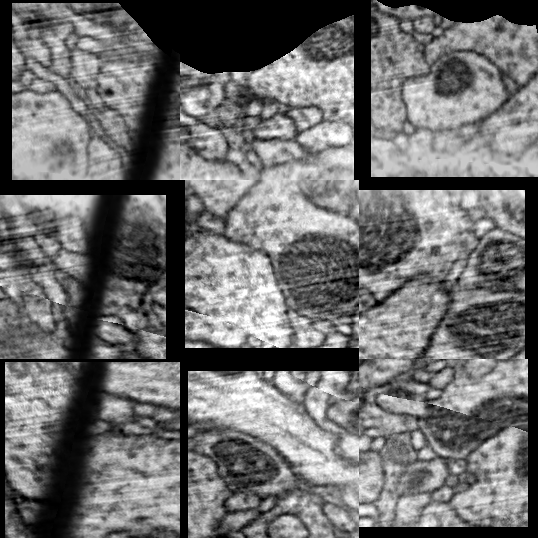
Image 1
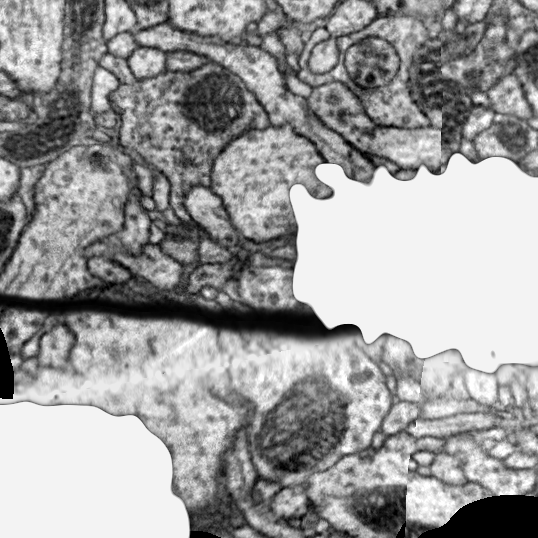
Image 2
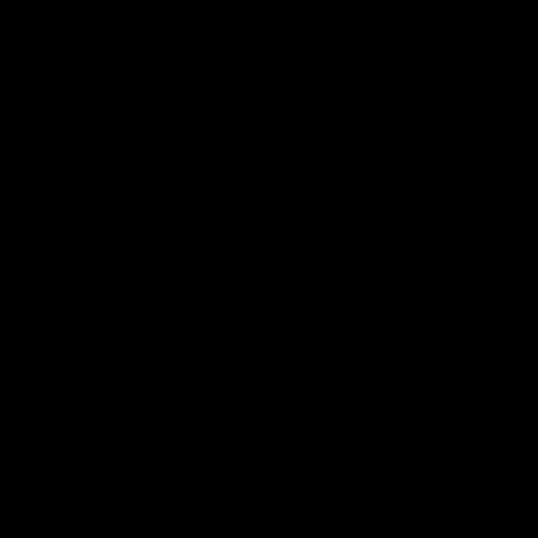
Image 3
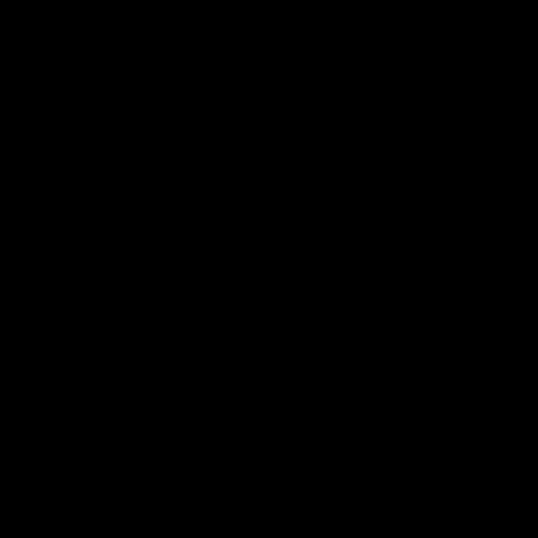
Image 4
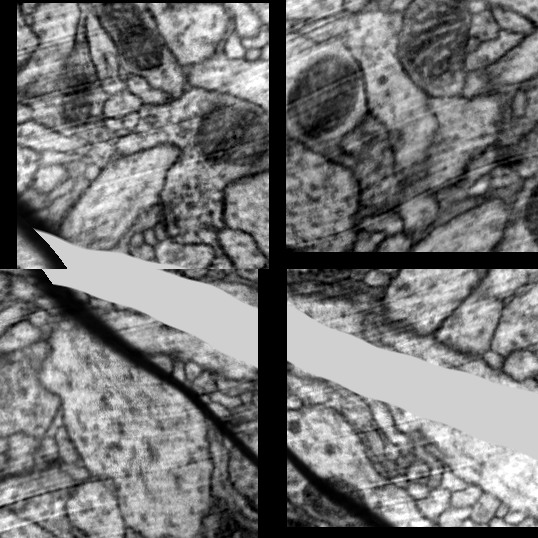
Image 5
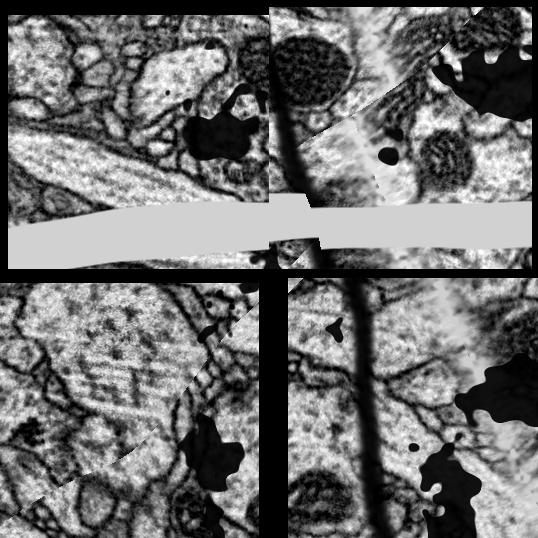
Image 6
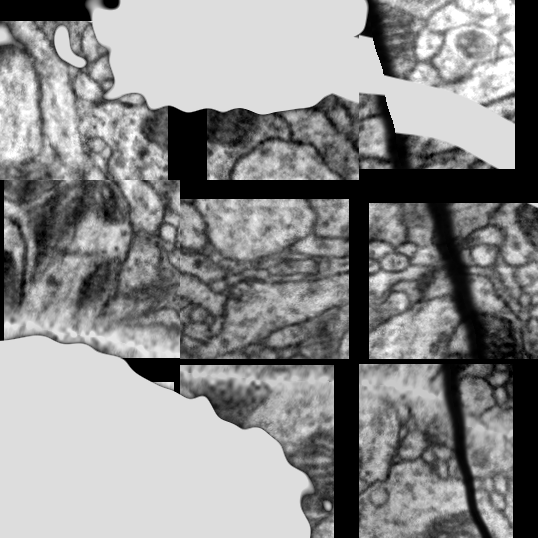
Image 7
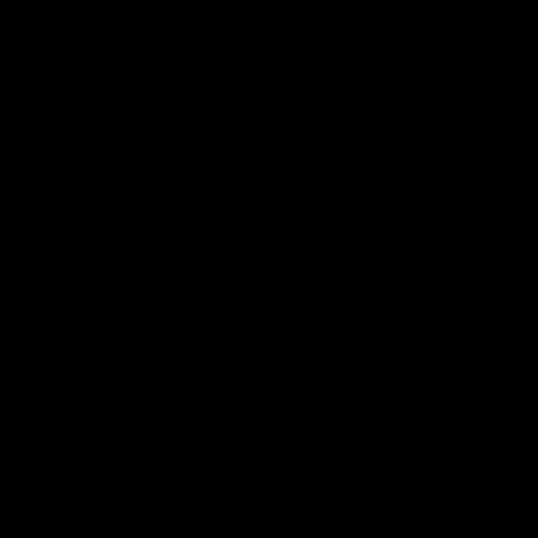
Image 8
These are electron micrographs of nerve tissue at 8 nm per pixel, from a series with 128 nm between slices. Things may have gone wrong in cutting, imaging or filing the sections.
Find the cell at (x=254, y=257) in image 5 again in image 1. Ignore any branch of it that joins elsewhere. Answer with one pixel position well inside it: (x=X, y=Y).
(x=115, y=335)

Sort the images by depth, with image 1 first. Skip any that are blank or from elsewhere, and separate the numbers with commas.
1, 6, 5, 2, 7

